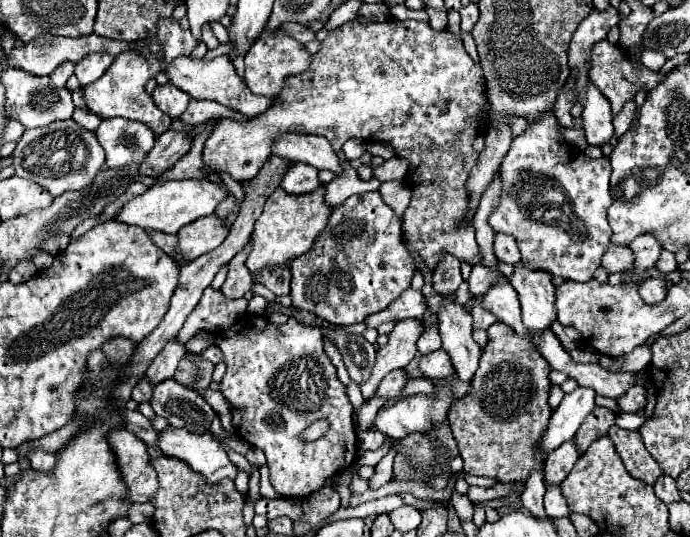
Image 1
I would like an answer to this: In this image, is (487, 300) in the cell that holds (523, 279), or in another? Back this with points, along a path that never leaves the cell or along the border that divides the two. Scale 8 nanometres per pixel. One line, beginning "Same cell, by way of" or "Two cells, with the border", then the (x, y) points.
Two cells, with the border (510, 279), (511, 285), (515, 288), (520, 301), (520, 310), (525, 329), (531, 339)

